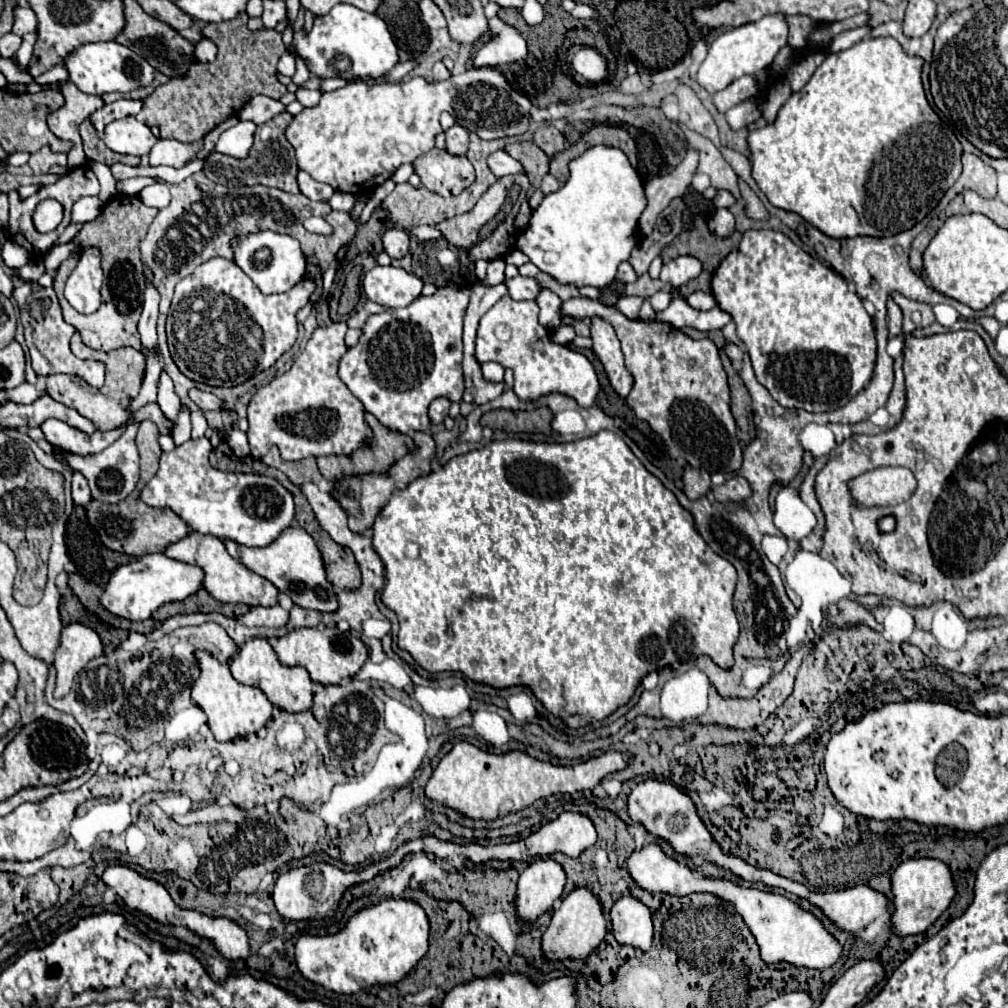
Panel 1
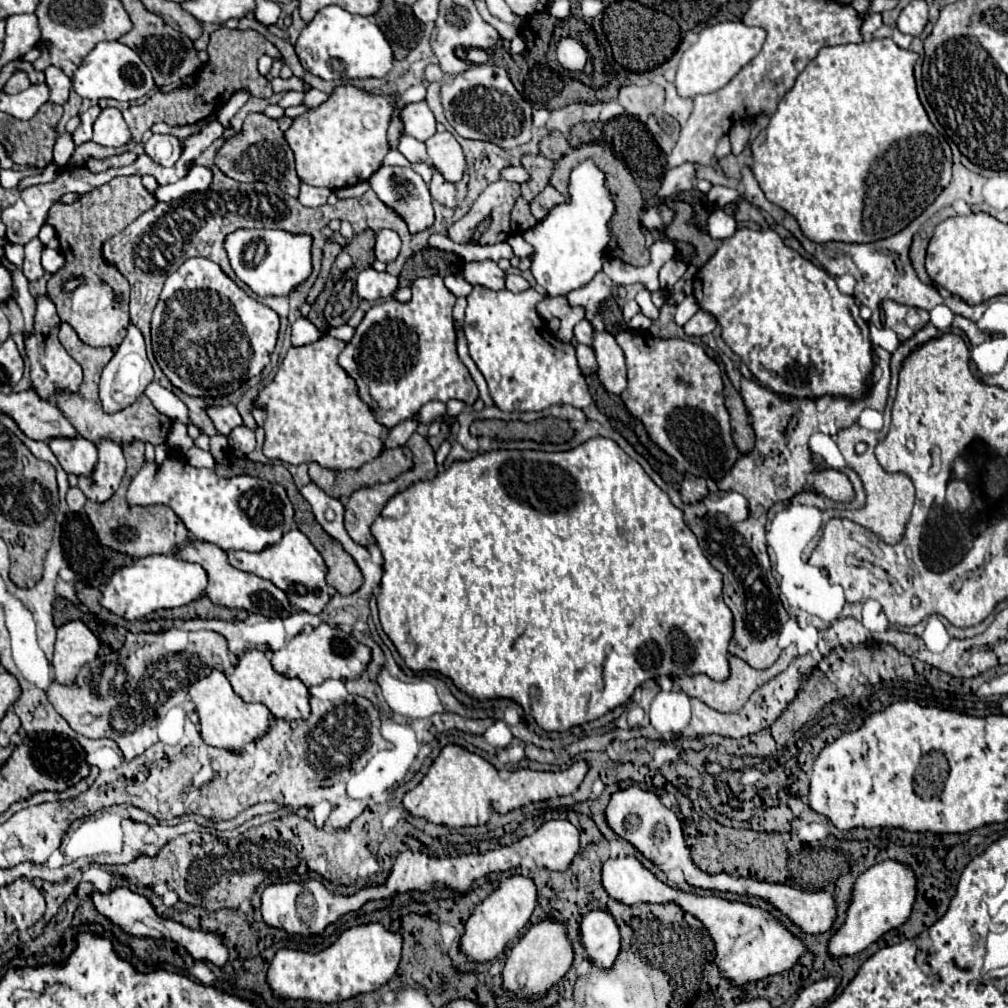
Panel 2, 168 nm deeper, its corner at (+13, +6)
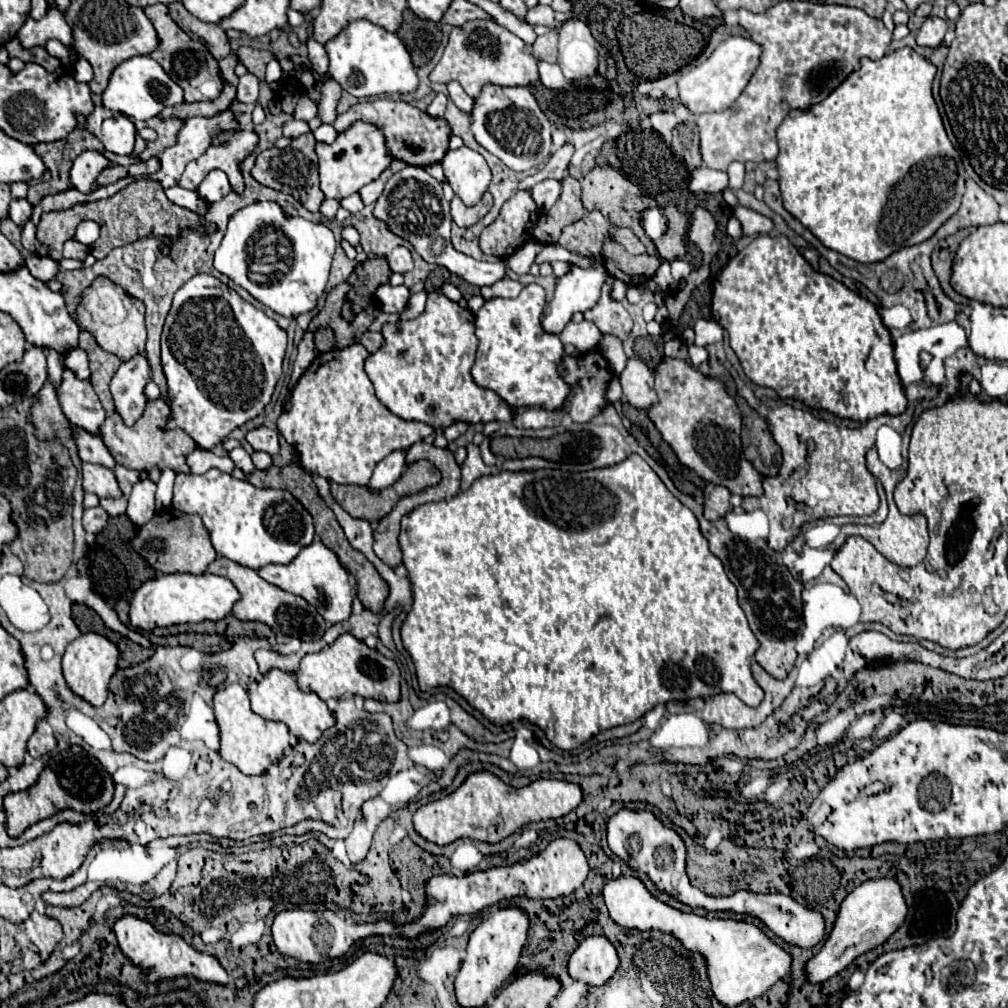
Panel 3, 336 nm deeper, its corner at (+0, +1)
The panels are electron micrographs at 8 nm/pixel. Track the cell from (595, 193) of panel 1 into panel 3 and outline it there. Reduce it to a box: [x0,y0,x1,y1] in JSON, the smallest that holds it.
[543,253,607,333]

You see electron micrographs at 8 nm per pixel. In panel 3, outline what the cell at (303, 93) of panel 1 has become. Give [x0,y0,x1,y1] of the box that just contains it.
[333,99,451,167]

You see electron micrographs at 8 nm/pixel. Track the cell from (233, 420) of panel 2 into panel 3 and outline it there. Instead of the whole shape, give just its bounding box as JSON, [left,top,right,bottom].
[245,427,279,455]

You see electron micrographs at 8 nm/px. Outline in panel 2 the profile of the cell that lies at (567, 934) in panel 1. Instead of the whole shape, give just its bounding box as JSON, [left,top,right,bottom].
[502,920,572,1002]

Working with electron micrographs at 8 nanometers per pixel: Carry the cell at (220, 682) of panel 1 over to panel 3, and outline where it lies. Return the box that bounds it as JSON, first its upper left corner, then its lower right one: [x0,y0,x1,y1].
[213,683,289,775]

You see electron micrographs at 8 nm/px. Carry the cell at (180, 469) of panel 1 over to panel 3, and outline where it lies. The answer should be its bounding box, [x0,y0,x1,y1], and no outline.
[171,469,315,569]

